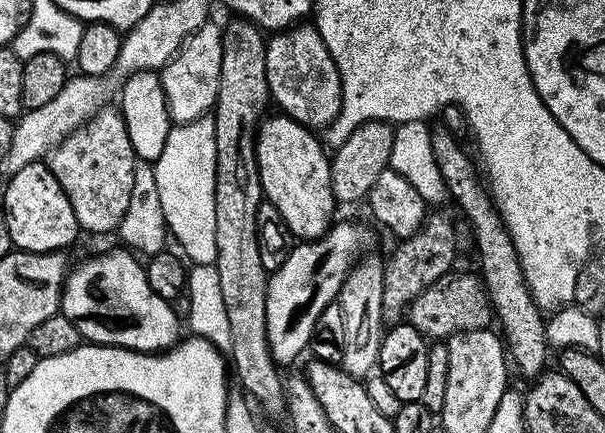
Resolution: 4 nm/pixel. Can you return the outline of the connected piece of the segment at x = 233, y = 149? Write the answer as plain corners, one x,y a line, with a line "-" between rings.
241,17
231,18
230,24
222,27
222,60
220,61
220,89
218,90
218,99
212,108
212,118
214,120
214,132
216,133
216,253
218,254
217,266
220,275
220,288
224,295
225,308
228,309
229,326
232,329
232,345
229,349
229,358
234,358
234,375
237,386
245,390
245,394
249,396
255,404
260,403
264,407
278,413
286,407
286,388
284,386
284,375
279,364
275,363
270,346
268,345
268,313
266,312
266,284
268,282
268,272
264,269
264,264
260,262
260,245
258,244
258,234
256,233
256,213
258,206
264,202
262,193
262,182
260,181
260,173
258,172
258,158
256,157
256,149
254,144
258,133
258,125
262,122
267,114
266,103
271,102
270,86
268,85
268,77
266,76
266,44
267,36
261,27
251,23
250,20

